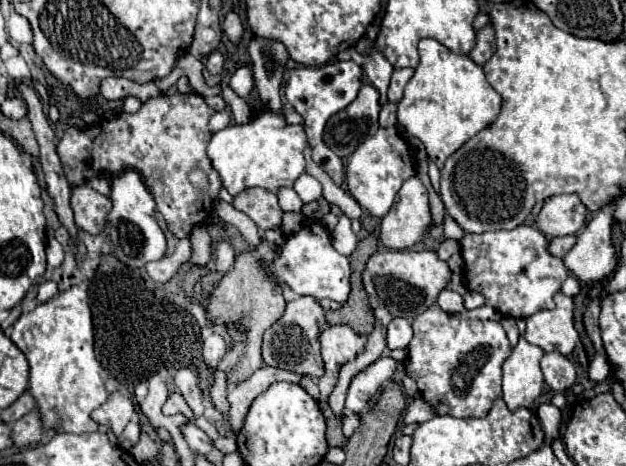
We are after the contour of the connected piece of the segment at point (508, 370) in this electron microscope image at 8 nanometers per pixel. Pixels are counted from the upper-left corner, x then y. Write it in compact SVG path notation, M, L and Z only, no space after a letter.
M520 336L512 354L502 366L502 398L510 410L530 408L532 402L542 394L544 376L540 370L540 358L544 350L530 344Z

